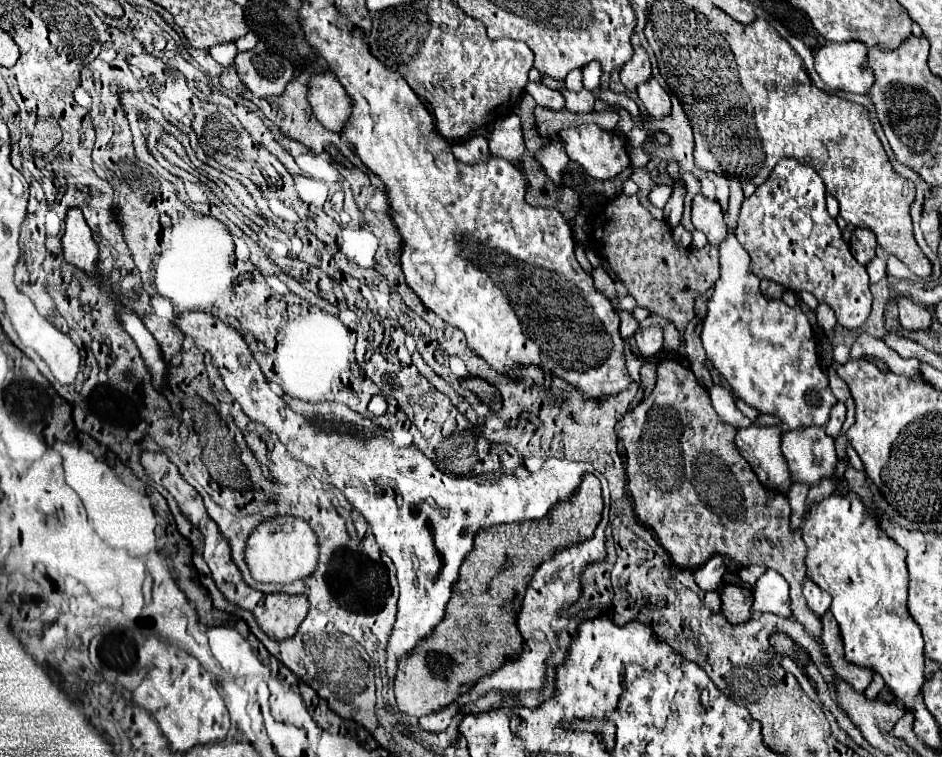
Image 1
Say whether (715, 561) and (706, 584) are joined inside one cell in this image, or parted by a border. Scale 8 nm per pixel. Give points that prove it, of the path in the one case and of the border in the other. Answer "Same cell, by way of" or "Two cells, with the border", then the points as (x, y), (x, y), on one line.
Same cell, by way of (707, 574)

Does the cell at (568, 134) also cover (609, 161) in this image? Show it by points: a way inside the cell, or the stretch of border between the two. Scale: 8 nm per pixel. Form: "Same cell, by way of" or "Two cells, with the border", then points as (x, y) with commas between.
Same cell, by way of (583, 155)

